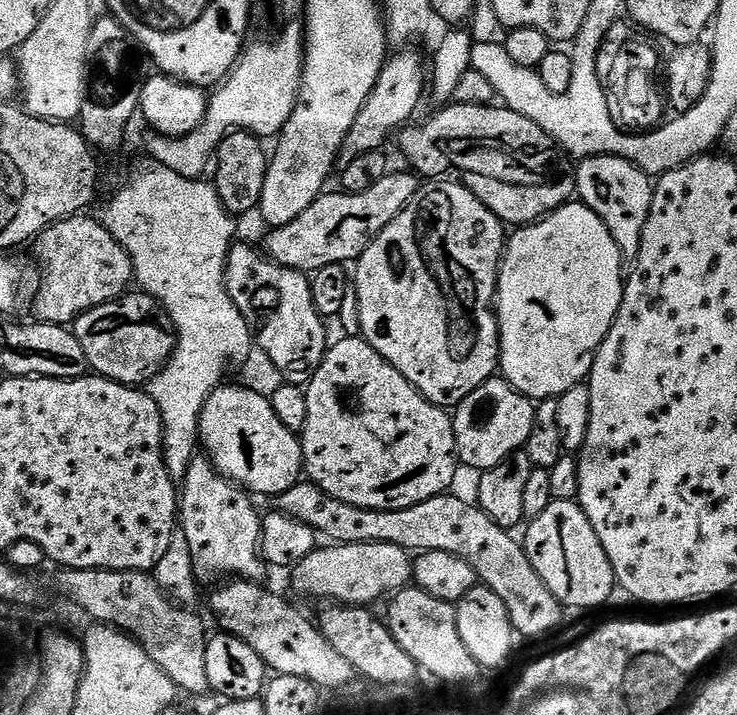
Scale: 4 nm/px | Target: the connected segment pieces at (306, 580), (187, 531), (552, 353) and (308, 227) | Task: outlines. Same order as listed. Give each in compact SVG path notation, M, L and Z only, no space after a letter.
M339 542L328 547L332 548L317 547L301 564L291 569L292 584L302 595L340 606L372 606L379 596L387 597L393 590L409 587L413 561L409 549L393 544Z
M207 455L193 456L178 492L178 528L186 538L186 546L190 546L192 565L201 581L216 580L219 576L253 582L264 582L267 578L270 568L260 551L262 512L252 505L251 499L253 497L245 489L225 478Z
M579 202L561 204L555 212L547 213L533 224L517 227L513 232L513 236L511 233L507 237L504 259L500 261L500 280L496 283L496 299L494 301L496 323L500 325L500 362L498 368L503 379L533 401L539 402L559 398L566 390L587 381L588 374L592 370L592 364L596 360L595 351L606 338L608 331L612 329L612 324L616 320L620 303L624 297L626 283L625 273L623 271L620 273L622 257L614 238L610 238L610 230L606 230L602 218L598 218L598 214L594 214L594 210L590 210L585 204Z
M393 171L382 178L382 182L374 182L370 190L365 192L346 192L343 190L325 191L294 222L286 222L286 226L271 229L264 240L262 251L268 259L284 268L292 268L296 272L311 274L322 270L322 266L331 264L351 265L372 245L372 239L392 219L400 213L414 198L418 180L411 171Z

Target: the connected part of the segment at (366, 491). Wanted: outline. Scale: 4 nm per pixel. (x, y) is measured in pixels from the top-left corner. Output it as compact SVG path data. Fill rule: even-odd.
M340 338L337 344L335 341L325 352L318 370L308 381L306 385L306 426L302 433L302 447L304 449L303 471L311 483L317 484L323 492L342 502L370 510L402 510L418 502L426 502L435 496L445 495L449 491L458 465L452 416L445 409L428 401L389 360L382 358L382 354L378 354L378 350L374 350L374 346L370 346L363 338Z

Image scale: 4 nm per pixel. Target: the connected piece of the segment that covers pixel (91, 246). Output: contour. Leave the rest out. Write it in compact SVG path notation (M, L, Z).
M88 214L68 216L49 224L36 237L34 247L35 263L42 273L34 296L37 321L71 325L84 312L120 299L133 287L132 260L126 250L107 232L99 219L91 220Z

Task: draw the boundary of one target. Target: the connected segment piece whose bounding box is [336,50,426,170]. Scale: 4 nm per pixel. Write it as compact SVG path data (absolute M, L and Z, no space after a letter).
M408 50L393 51L385 59L384 69L378 74L378 82L374 90L370 90L370 98L366 98L362 110L358 110L358 118L354 118L354 126L350 126L346 142L342 142L340 157L336 159L337 169L343 170L350 166L350 162L354 162L354 158L362 158L362 154L383 149L383 144L392 135L393 139L419 110L420 99L426 96L426 64L420 61L418 53L404 51Z

